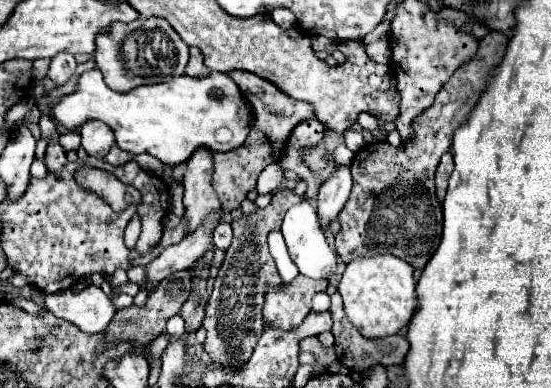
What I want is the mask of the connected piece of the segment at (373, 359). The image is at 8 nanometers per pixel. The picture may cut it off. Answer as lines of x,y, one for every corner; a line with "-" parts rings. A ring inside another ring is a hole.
332,294
332,306
330,306
330,312
332,312
332,318
334,318
334,326
332,326
332,334
336,338
336,354
338,354
338,360
348,366
350,370
354,372
364,372
366,368
372,368
376,364
382,364
382,366
392,366
392,364
402,364
404,362
404,356
410,348
408,340
404,336
388,336
388,338
382,338
382,340
368,340
364,338
358,328
354,324
350,324
350,320
344,316
344,306
342,306
342,300
340,300
340,294

